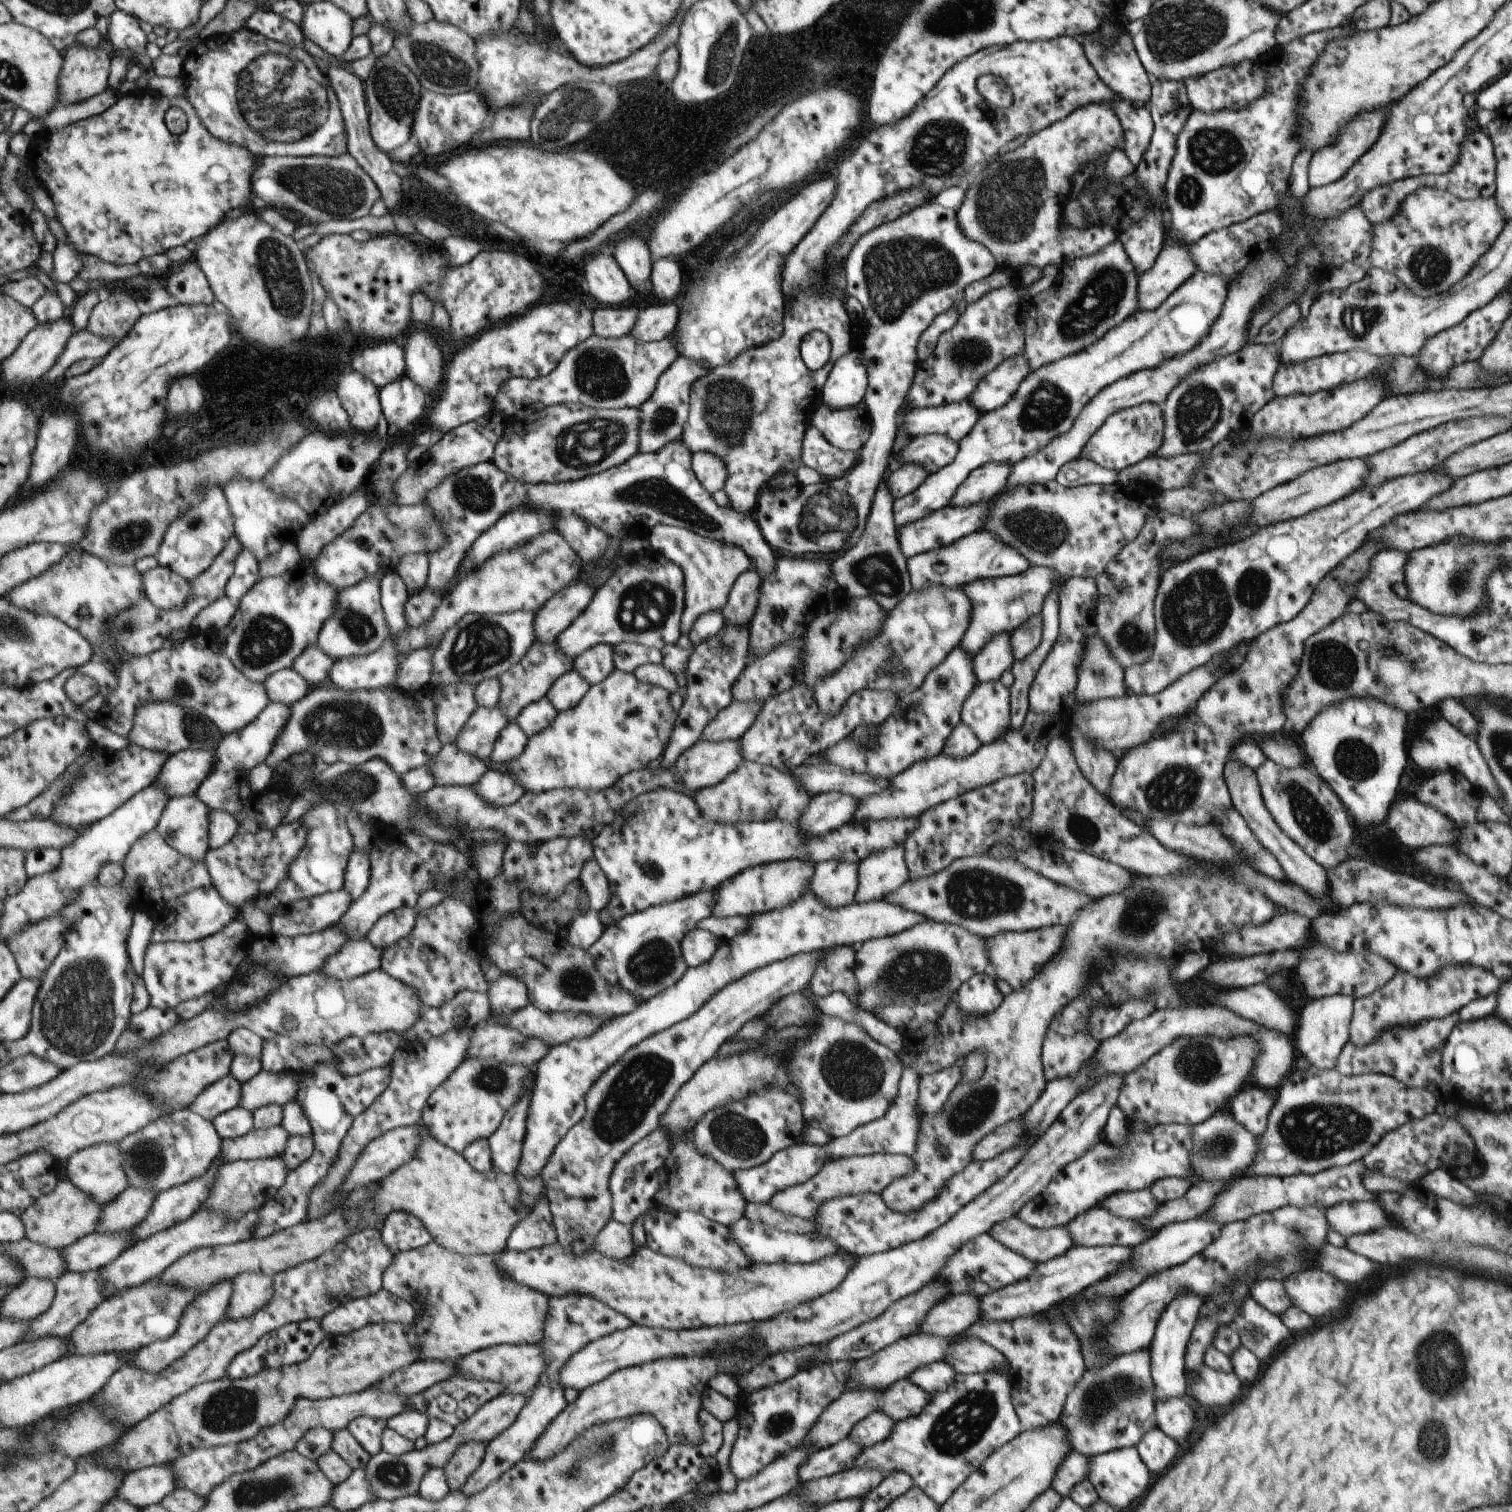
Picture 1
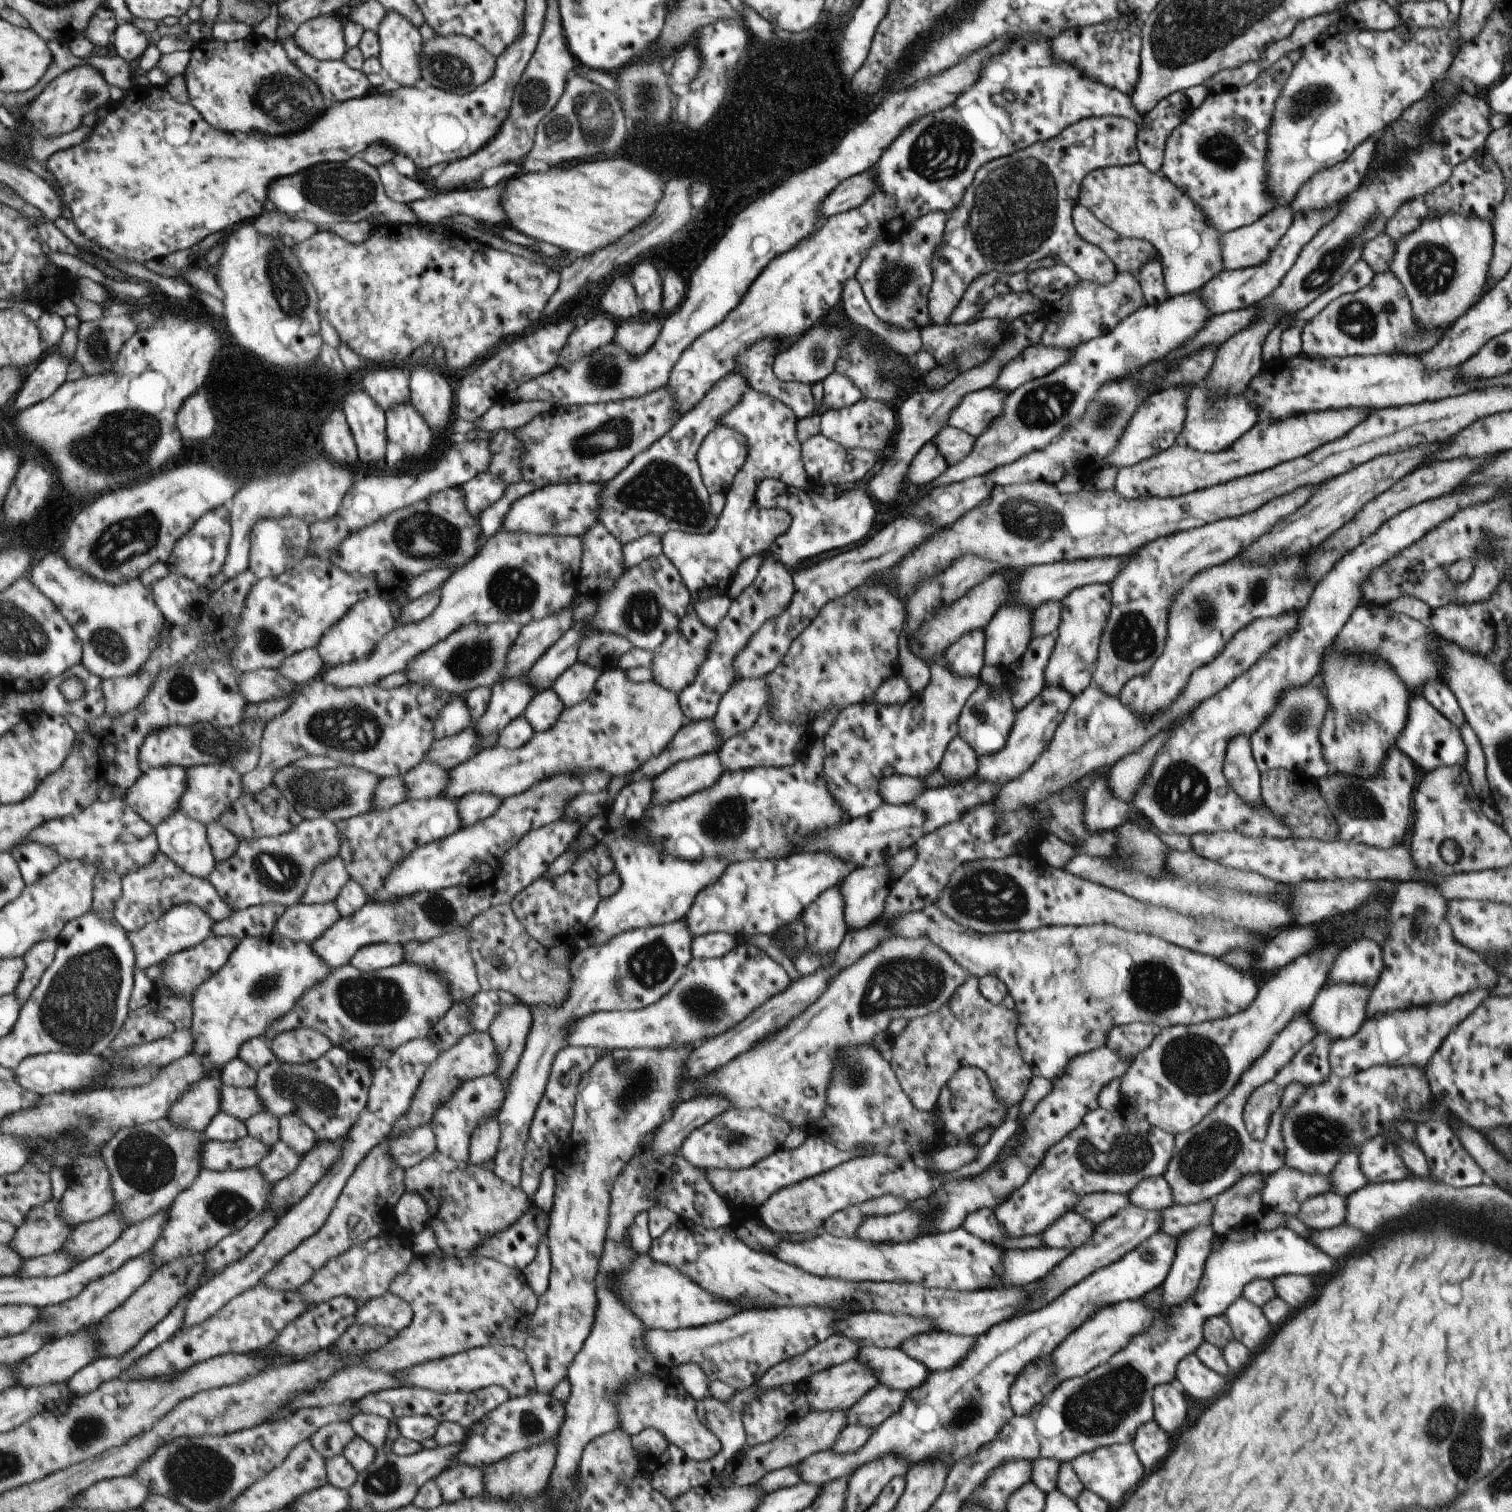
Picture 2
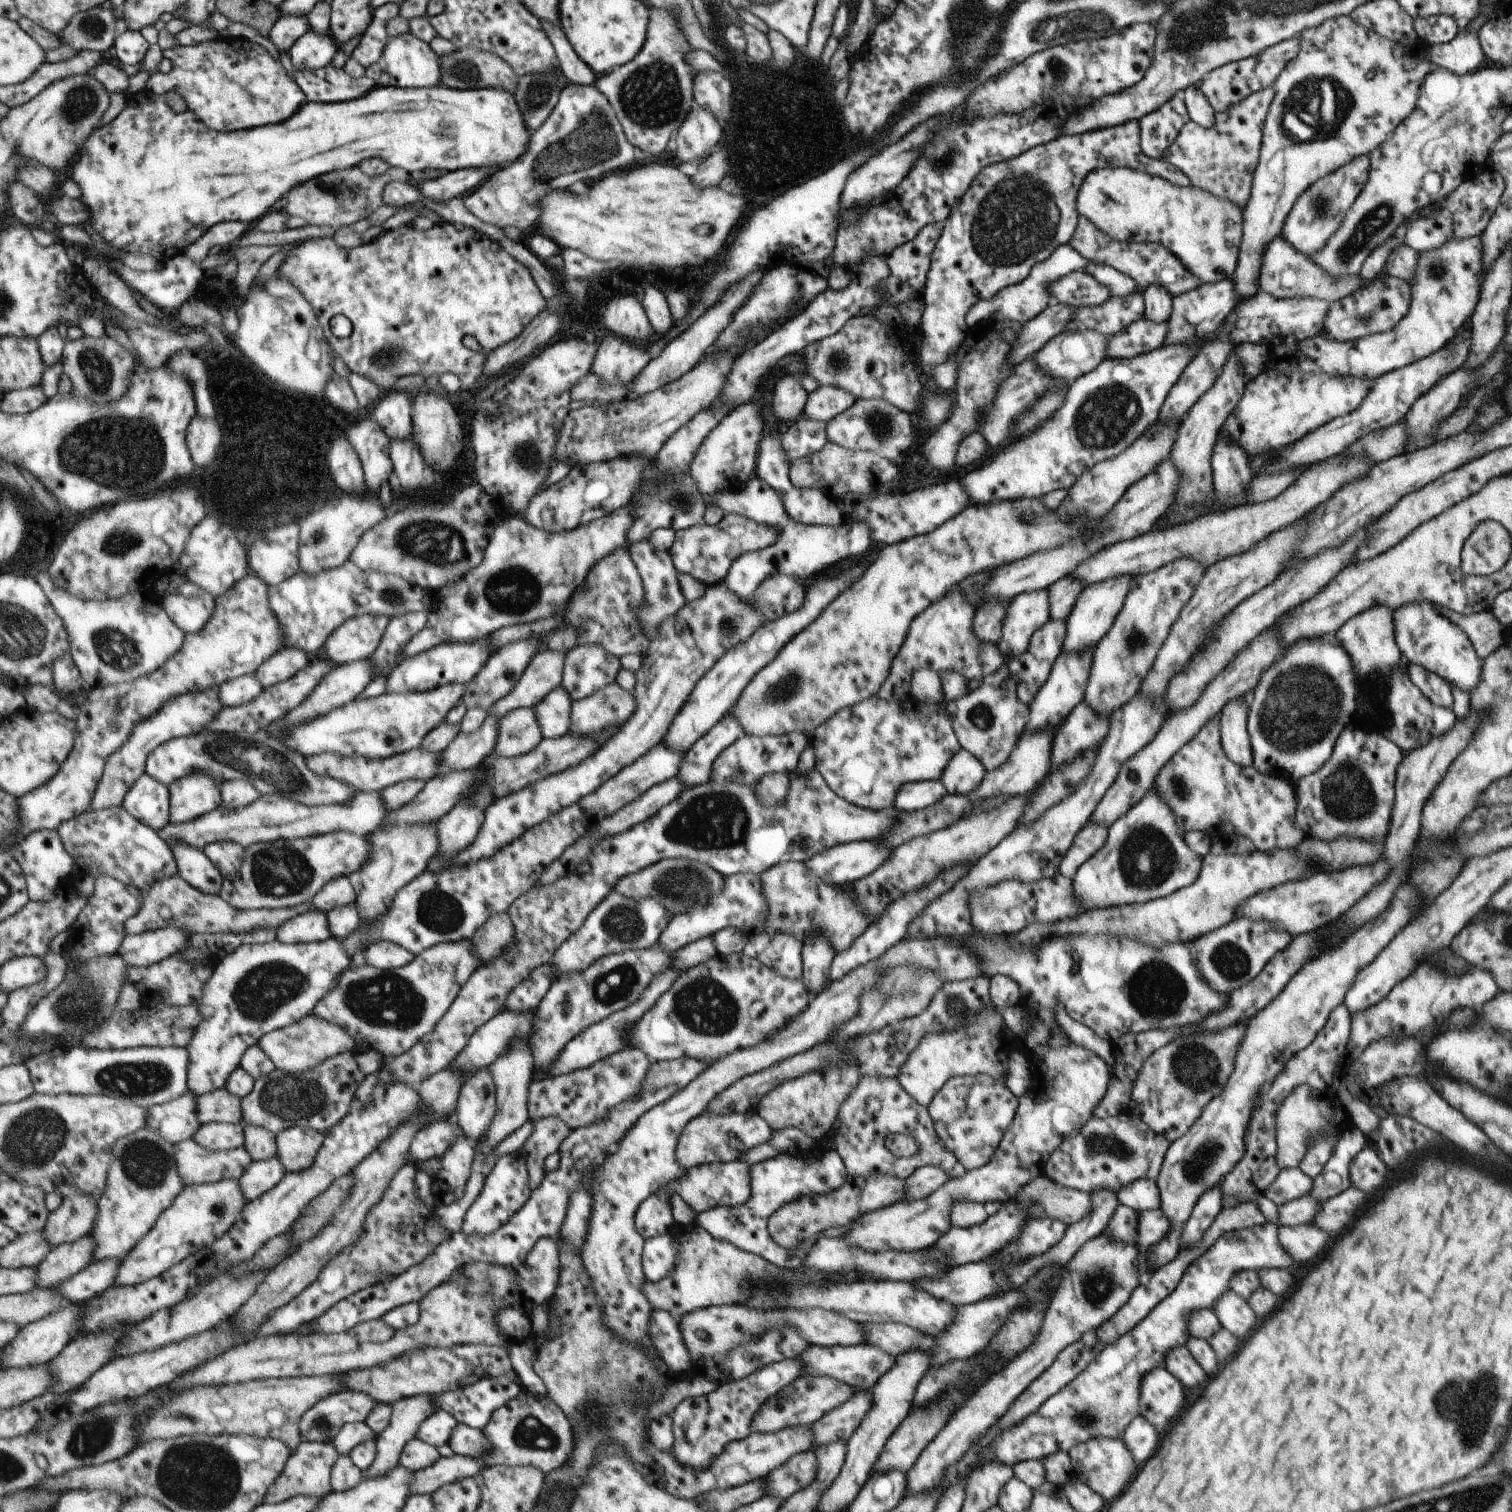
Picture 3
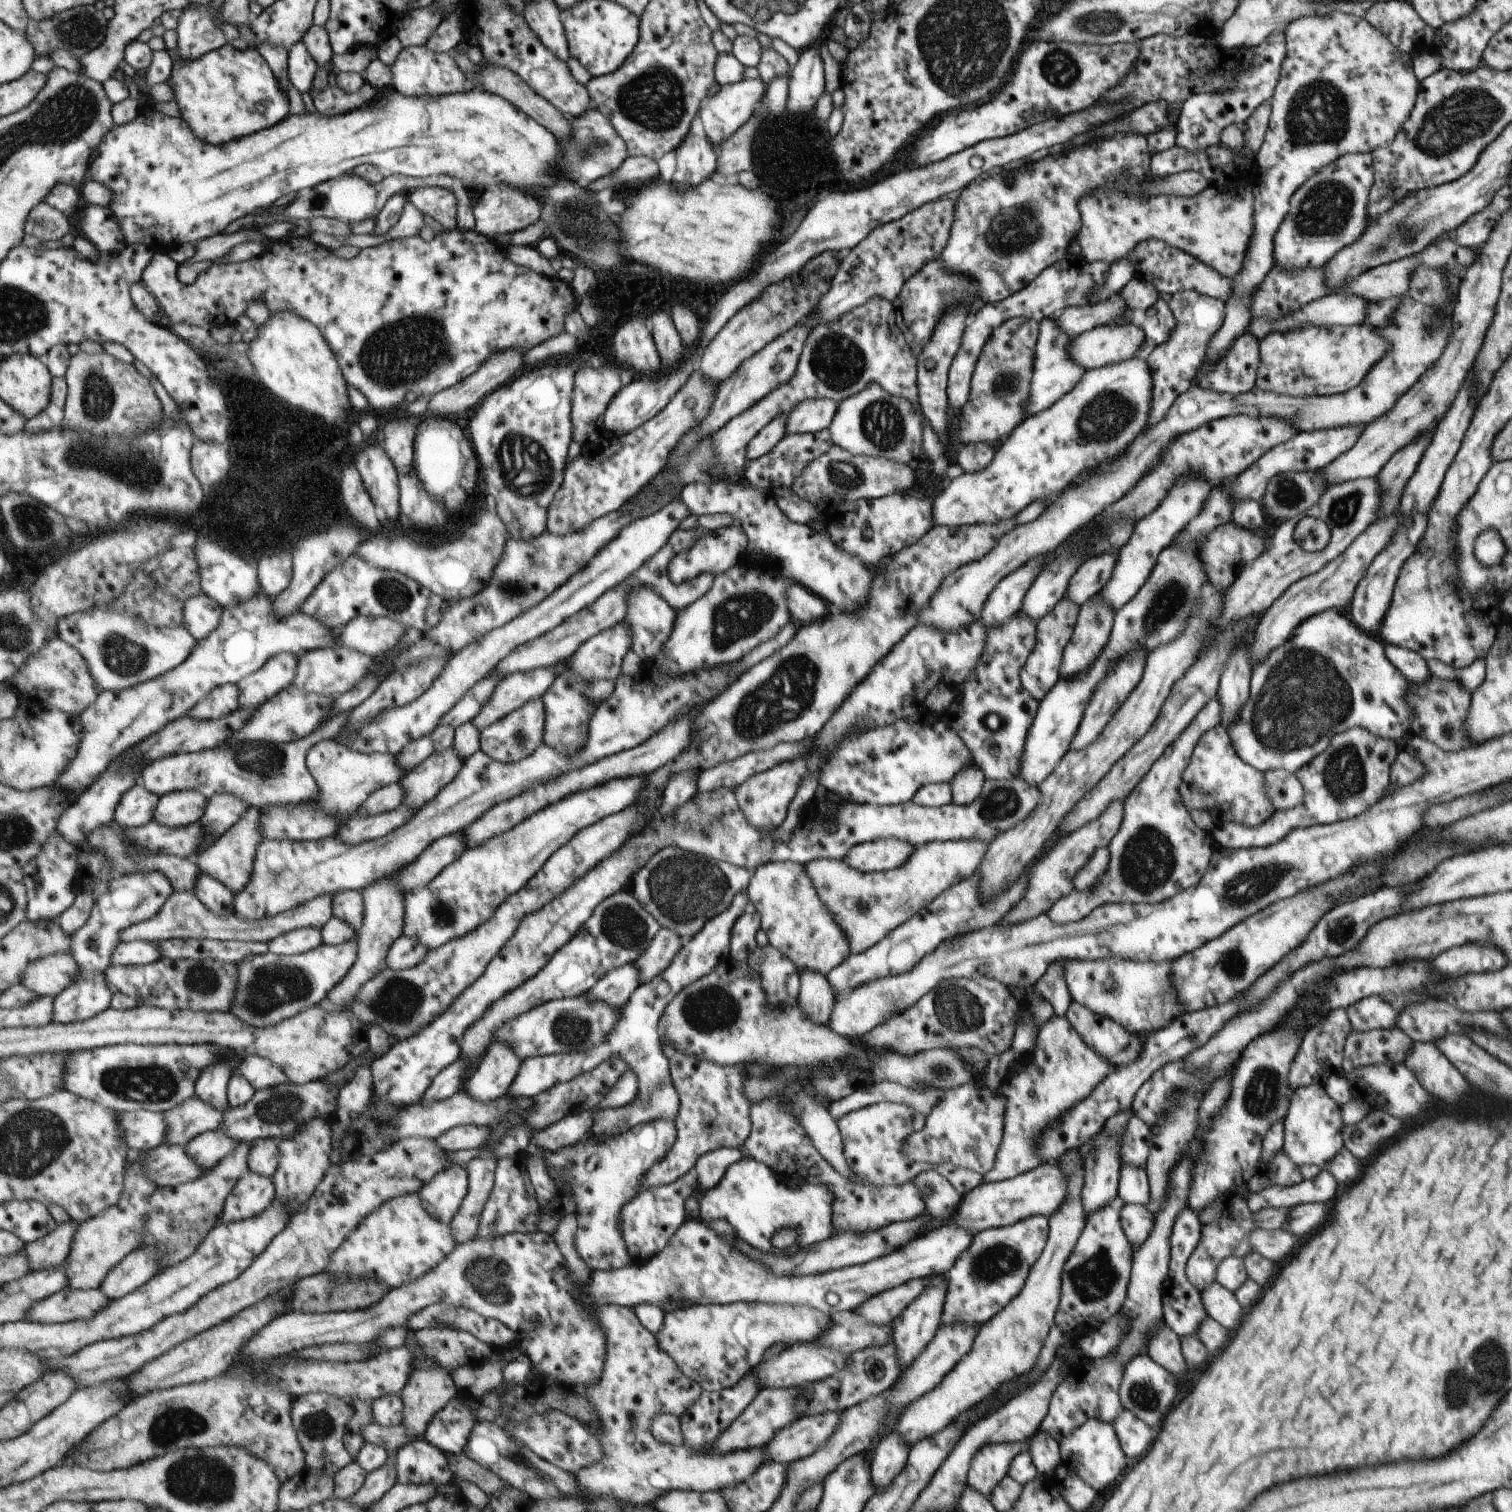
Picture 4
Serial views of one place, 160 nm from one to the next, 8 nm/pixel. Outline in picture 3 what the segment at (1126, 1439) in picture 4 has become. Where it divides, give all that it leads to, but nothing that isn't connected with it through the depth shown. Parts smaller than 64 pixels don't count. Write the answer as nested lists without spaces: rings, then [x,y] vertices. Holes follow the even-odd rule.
[[[1137,1414],[1123,1429],[1120,1439],[1129,1449],[1137,1470],[1143,1466],[1143,1462],[1157,1450],[1157,1432],[1149,1426],[1149,1423]]]

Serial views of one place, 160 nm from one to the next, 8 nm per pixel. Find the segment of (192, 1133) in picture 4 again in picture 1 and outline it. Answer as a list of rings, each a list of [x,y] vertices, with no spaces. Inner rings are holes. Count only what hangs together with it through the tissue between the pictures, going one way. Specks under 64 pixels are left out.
[[[261,1071],[255,1078],[242,1084],[240,1106],[254,1113],[267,1105],[281,1105],[295,1100],[298,1084],[309,1074],[270,1073]]]

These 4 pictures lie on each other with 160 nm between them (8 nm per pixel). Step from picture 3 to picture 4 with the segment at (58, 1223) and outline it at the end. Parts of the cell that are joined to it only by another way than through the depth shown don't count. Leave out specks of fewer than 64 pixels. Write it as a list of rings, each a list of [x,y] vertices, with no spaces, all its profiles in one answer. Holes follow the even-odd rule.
[[[69,1216],[69,1222],[59,1224],[45,1238],[26,1244],[30,1272],[65,1266],[81,1223]]]

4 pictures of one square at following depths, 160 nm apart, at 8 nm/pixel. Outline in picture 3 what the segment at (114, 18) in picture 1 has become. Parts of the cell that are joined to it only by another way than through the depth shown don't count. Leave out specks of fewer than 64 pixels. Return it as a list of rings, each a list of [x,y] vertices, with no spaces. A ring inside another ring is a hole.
[[[121,29],[117,34],[115,51],[122,66],[143,64],[152,40],[137,30]]]

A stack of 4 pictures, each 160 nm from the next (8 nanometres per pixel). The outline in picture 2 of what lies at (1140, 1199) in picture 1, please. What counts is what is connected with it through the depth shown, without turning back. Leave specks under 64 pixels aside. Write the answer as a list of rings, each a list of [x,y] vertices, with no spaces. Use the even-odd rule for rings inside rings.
[[[1095,1192],[1081,1196],[1081,1200],[1077,1200],[1077,1204],[1073,1206],[1072,1212],[1077,1212],[1079,1216],[1085,1216],[1085,1220],[1097,1225],[1113,1214],[1117,1214],[1119,1210],[1129,1206],[1129,1204],[1127,1193]]]

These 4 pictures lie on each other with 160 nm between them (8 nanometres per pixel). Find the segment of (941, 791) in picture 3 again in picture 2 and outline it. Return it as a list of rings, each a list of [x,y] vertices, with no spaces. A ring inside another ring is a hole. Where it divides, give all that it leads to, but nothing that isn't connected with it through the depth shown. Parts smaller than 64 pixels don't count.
[[[891,774],[879,782],[877,792],[881,794],[881,802],[889,805],[909,804],[924,792],[921,779],[906,775]]]

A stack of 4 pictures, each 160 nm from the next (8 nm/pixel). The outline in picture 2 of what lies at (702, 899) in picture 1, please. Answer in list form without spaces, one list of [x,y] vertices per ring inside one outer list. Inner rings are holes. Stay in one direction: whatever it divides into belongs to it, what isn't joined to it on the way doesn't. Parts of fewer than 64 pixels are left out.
[[[683,918],[619,932],[605,944],[583,944],[569,960],[569,998],[561,1004],[528,1006],[532,1012],[532,1026],[516,1071],[507,1080],[503,1104],[496,1121],[499,1122],[499,1150],[493,1158],[492,1172],[501,1180],[519,1187],[520,1163],[525,1155],[525,1142],[537,1102],[542,1098],[549,1066],[553,1056],[566,1048],[567,1030],[591,1012],[635,1011],[661,999],[683,976],[692,956],[689,952],[691,934]]]

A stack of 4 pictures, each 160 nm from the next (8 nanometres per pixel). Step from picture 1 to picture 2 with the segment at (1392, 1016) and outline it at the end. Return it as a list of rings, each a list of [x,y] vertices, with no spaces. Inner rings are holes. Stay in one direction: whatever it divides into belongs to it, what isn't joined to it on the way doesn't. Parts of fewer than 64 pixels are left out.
[[[1423,880],[1399,884],[1389,906],[1389,936],[1381,942],[1383,972],[1379,974],[1377,984],[1365,1002],[1364,1020],[1385,1012],[1403,1010],[1411,1004],[1441,1004],[1455,994],[1497,984],[1499,978],[1493,974],[1495,970],[1491,970],[1491,966],[1487,966],[1483,960],[1479,962],[1477,954],[1453,940],[1449,924],[1445,924],[1443,918],[1445,904],[1447,900]]]

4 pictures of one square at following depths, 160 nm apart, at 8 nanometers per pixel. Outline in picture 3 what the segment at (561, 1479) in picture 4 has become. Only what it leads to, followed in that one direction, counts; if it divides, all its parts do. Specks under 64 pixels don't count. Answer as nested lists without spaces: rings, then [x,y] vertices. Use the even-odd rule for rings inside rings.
[[[465,1423],[458,1425],[448,1445],[455,1454],[472,1459],[484,1459],[492,1451],[491,1443],[484,1432]]]

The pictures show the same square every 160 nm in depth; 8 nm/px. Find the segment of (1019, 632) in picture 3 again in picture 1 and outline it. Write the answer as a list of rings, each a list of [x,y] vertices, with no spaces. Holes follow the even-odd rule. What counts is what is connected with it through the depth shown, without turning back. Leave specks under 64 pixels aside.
[[[1000,632],[989,639],[972,658],[976,684],[997,681],[1015,661],[1010,647],[1010,632]]]

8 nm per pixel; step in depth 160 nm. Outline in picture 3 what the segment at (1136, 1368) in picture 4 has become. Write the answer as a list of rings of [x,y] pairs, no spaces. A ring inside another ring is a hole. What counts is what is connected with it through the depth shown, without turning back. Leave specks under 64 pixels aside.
[[[1155,1367],[1140,1378],[1138,1414],[1159,1436],[1165,1436],[1183,1408],[1183,1388],[1163,1367]]]

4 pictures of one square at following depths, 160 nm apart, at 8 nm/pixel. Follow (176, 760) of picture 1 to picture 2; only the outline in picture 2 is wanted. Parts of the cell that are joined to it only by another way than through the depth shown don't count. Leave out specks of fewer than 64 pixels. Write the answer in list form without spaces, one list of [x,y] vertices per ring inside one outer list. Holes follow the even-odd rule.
[[[177,766],[144,769],[140,780],[126,793],[123,800],[133,808],[148,824],[157,829],[177,810],[188,786],[187,769]]]

